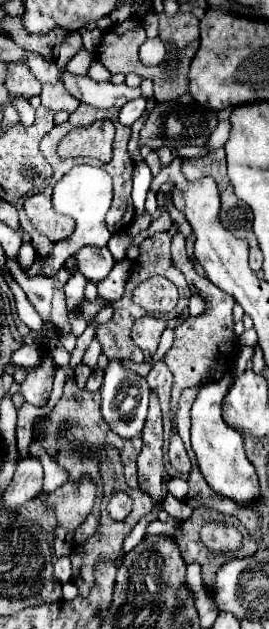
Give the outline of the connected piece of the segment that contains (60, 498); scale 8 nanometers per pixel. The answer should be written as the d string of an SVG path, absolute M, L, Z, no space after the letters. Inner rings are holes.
M91 479L69 481L57 491L43 495L41 499L57 509L57 537L55 537L55 553L57 557L65 557L73 551L73 533L91 513L95 503L97 485Z

